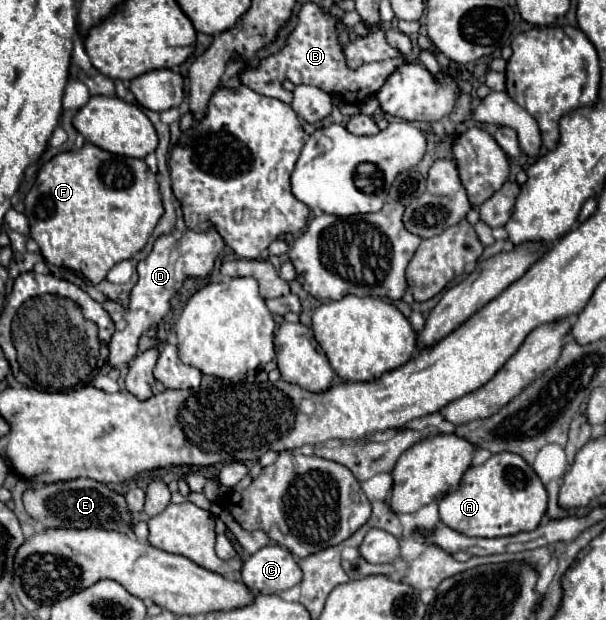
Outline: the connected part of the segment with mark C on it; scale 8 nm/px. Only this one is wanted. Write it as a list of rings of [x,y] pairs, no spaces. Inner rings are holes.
[[[269,544],[251,554],[241,568],[243,584],[261,594],[281,594],[301,582],[301,572],[289,550],[279,544]]]

